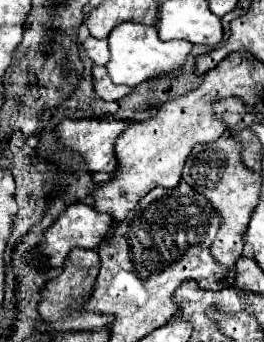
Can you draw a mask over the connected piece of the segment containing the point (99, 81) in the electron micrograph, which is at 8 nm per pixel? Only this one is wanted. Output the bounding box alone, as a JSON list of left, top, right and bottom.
[93,66,131,102]

